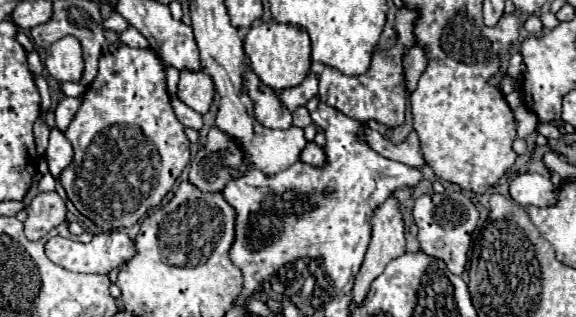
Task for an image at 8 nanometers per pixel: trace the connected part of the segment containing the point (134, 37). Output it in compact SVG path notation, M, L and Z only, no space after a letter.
M128 27L126 31L122 31L120 41L126 43L128 47L148 47L148 41L134 27Z

